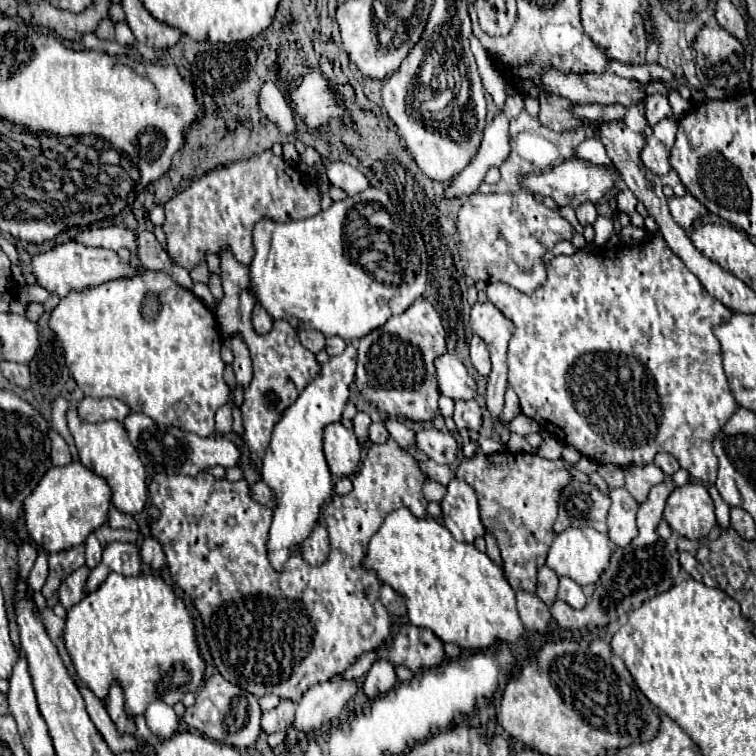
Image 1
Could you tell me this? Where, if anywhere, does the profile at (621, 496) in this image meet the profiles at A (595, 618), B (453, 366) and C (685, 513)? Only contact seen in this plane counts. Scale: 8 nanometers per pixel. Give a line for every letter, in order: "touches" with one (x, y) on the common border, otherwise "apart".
A: touches (637, 530)
B: apart
C: apart

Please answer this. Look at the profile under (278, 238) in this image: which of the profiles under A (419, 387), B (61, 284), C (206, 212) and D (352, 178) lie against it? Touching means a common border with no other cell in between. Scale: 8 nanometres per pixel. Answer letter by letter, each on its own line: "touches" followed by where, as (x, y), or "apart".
A: touches (390, 318)
B: apart
C: touches (274, 221)
D: touches (360, 192)

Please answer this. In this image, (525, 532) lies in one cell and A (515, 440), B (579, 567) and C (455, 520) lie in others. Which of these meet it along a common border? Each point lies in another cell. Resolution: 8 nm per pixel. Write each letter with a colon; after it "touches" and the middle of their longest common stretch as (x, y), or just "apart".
A: touches (520, 451)
B: touches (549, 548)
C: touches (478, 504)

